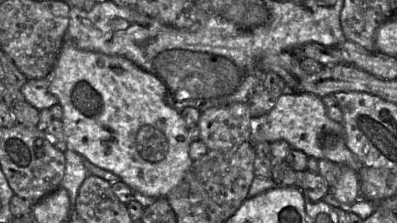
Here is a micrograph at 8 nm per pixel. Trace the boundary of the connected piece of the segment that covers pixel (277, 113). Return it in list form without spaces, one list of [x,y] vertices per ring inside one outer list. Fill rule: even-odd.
[[[284,92],[265,116],[251,119],[251,134],[248,142],[271,143],[276,140],[287,141],[291,148],[304,152],[308,157],[317,160],[328,159],[339,166],[350,167],[357,173],[363,166],[346,146],[343,125],[327,116],[322,98],[312,93]]]

